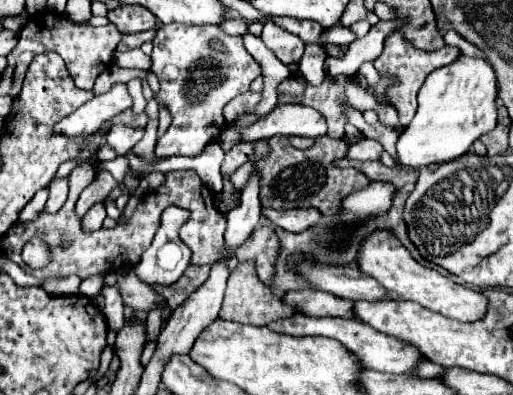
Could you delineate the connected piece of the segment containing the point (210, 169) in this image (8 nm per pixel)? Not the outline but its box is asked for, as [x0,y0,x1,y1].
[147,143,223,193]

